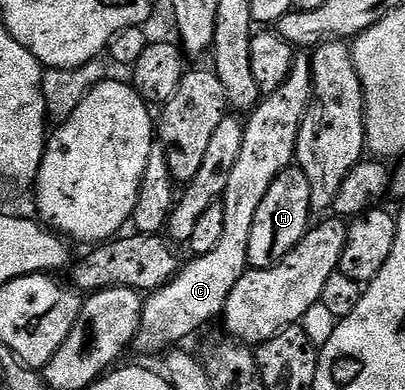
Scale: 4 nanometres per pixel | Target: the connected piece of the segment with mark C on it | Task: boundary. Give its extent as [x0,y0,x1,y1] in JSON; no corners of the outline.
[134,54,312,354]

